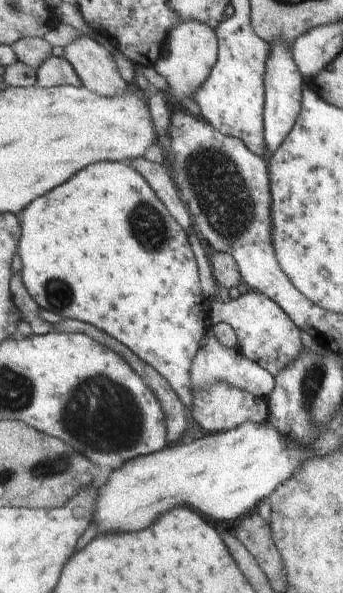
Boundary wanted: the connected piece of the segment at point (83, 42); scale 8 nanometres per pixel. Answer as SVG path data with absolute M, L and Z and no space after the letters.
M80 34L64 49L64 58L74 66L89 90L104 97L116 97L131 88L111 52L88 35Z

